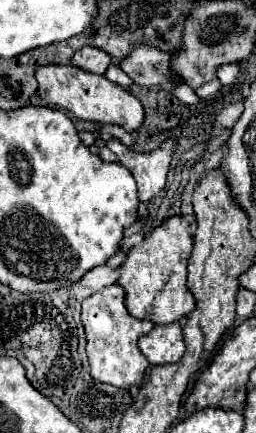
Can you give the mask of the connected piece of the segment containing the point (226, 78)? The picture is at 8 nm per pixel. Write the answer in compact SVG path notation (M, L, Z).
M238 65L218 67L218 69L216 69L216 75L218 75L218 79L220 79L222 85L230 85L230 83L236 79L236 75L238 75Z

